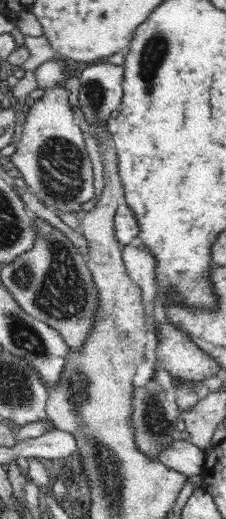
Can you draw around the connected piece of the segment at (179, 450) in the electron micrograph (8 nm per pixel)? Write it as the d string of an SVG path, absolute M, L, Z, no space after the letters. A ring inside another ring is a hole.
M175 440L160 454L158 460L188 478L201 475L205 463L206 452L193 445L189 440Z

